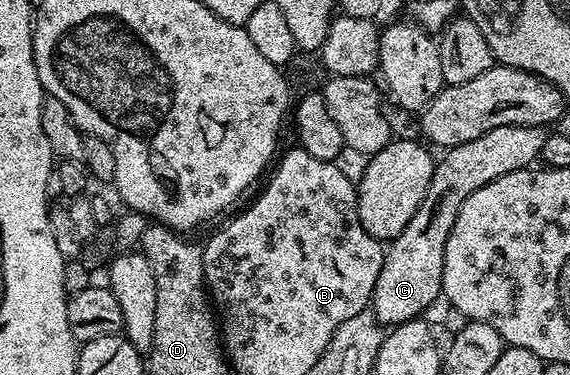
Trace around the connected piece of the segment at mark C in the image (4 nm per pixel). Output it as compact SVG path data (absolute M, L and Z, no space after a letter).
M543 126L491 128L491 132L483 132L476 140L467 140L467 144L448 147L442 153L445 155L436 159L423 204L419 204L415 216L407 220L407 228L403 228L399 237L388 243L383 268L379 268L379 280L375 280L371 309L382 327L392 328L412 318L421 318L424 310L442 297L447 236L451 236L463 200L483 188L483 184L499 180L499 176L532 167L541 158L546 137L547 130Z

